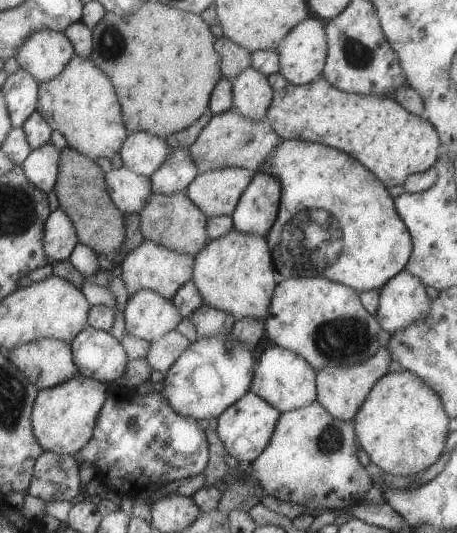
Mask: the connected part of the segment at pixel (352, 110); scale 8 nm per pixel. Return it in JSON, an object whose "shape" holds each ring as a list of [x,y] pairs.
{"shape":[[[279,73],[267,76],[272,98],[266,121],[282,140],[320,143],[350,155],[386,188],[436,164],[440,144],[434,127],[404,110],[393,98],[345,93],[321,76],[312,83],[292,85]]]}

